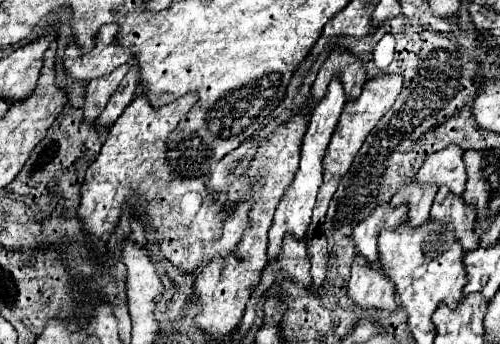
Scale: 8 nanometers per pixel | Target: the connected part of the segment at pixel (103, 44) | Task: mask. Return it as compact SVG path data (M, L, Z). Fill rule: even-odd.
M105 24L99 30L97 44L91 52L75 58L75 60L65 60L65 68L71 78L75 80L93 80L107 76L113 72L117 66L125 64L131 60L131 48L127 44L117 42L119 34L119 24Z

